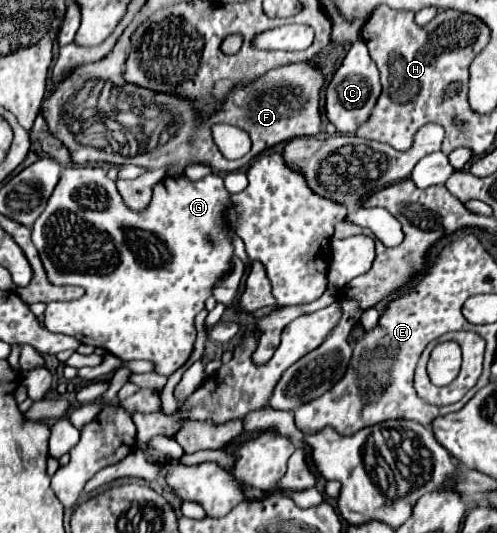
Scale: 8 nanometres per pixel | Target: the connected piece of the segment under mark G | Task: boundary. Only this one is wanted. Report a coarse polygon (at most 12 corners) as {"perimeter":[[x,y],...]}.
{"perimeter":[[63,169],[33,225],[45,327],[169,377],[231,273],[215,173],[141,213]]}

